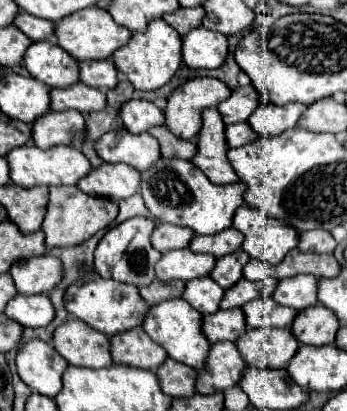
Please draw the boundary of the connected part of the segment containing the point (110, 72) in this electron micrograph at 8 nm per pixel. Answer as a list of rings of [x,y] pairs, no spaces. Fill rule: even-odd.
[[[110,59],[78,61],[78,69],[80,69],[80,81],[90,87],[96,87],[100,91],[108,91],[118,85],[116,67]]]

